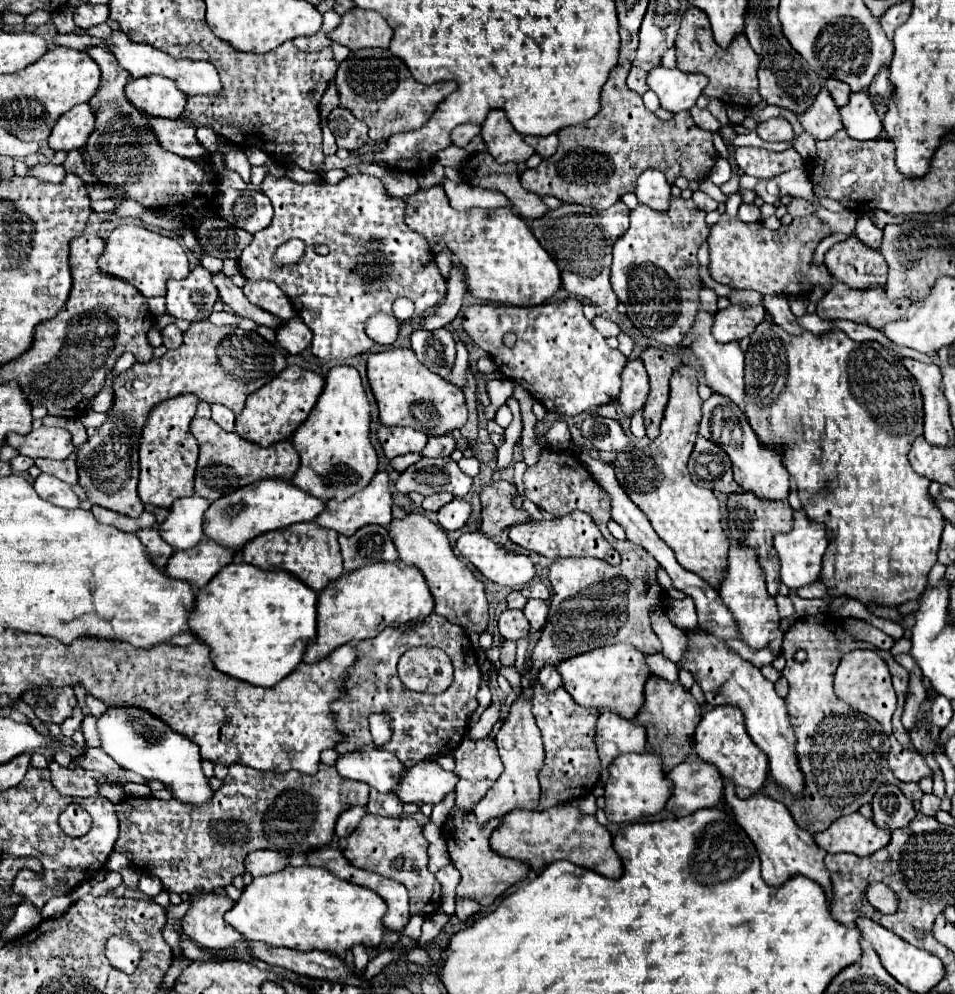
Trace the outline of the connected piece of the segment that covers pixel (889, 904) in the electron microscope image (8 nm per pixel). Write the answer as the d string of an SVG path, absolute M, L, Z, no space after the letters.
M880 882L868 886L866 898L882 914L894 914L898 908L898 896L894 896L894 892L886 884L880 884Z

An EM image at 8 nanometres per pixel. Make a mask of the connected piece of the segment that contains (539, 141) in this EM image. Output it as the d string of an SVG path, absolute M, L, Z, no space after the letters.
M550 134L550 136L526 136L524 140L536 150L536 154L540 154L540 158L550 158L556 152L556 146L558 146L558 136L556 134Z

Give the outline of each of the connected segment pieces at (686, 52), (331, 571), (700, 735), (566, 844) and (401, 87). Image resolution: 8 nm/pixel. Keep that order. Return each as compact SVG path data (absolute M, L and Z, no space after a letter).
M688 8L682 16L682 24L676 36L676 58L678 58L678 68L682 72L698 72L710 78L708 86L704 88L704 96L714 96L718 100L722 100L726 106L746 106L744 110L748 110L750 106L756 106L762 98L758 94L758 56L754 54L754 50L750 50L750 44L746 42L746 36L738 36L734 38L730 50L722 50L712 36L712 28L710 28L710 20L708 16L698 10L698 8Z
M302 522L302 524L292 524L282 530L266 532L252 542L248 542L242 550L242 560L246 564L258 566L260 570L284 570L296 578L300 578L308 588L314 592L324 590L330 582L338 580L344 570L342 570L342 556L340 556L340 546L338 546L338 534L334 530L326 530L314 522Z
M716 706L706 712L694 732L694 750L702 760L714 764L724 778L734 782L740 798L750 798L764 786L768 776L768 756L750 740L744 726L744 716L738 708Z
M560 804L544 812L512 810L492 832L490 846L496 854L522 860L530 864L536 872L544 870L556 860L570 860L572 864L588 868L606 878L616 880L622 876L622 860L612 848L612 836L608 834L608 830L602 824L598 824L594 816L584 816L578 808L570 804Z
M364 48L350 52L350 56L338 66L336 88L340 94L340 106L350 110L358 120L368 124L370 140L382 142L388 140L392 134L422 128L434 114L436 106L456 90L456 84L418 84L400 58L380 48Z

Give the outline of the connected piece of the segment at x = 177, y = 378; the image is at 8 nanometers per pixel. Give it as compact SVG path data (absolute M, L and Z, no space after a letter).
M192 322L190 328L184 332L184 342L176 350L168 350L162 358L152 358L150 362L142 364L136 362L132 368L126 372L118 374L114 378L114 404L112 412L108 412L106 422L96 428L96 432L80 446L76 448L76 464L78 464L78 476L80 476L80 486L86 490L88 500L96 506L138 518L144 512L144 504L138 496L138 474L140 474L140 464L138 464L138 442L142 438L142 430L146 426L146 418L150 410L174 396L180 394L194 394L200 400L208 404L224 404L230 408L234 414L240 414L244 408L246 398L260 390L264 384L268 384L272 378L276 378L282 370L286 368L286 358L270 344L266 342L260 334L256 332L246 332L242 328L218 328L212 322Z

